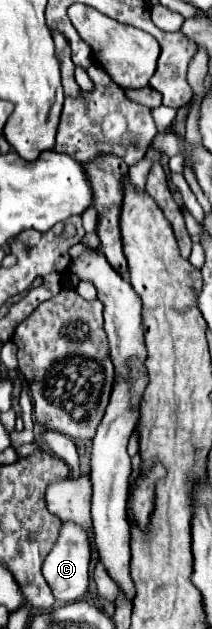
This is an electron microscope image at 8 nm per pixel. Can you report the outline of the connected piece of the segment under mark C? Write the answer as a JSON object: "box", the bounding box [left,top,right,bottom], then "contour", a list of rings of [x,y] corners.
{"box":[43,522,91,604],"contour":[[[63,522],[59,540],[43,564],[43,576],[53,596],[59,602],[71,604],[71,602],[79,602],[85,596],[87,586],[89,586],[89,560],[91,560],[91,552],[89,552],[87,534],[83,532],[83,528],[73,522]]]}

